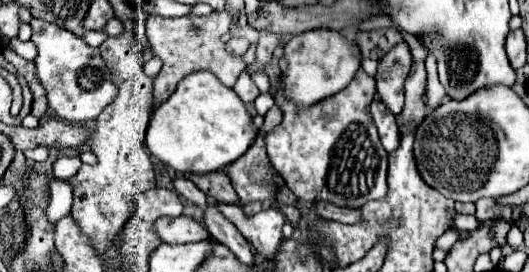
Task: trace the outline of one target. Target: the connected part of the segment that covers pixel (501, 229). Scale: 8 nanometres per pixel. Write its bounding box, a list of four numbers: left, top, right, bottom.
[495,218,511,246]

